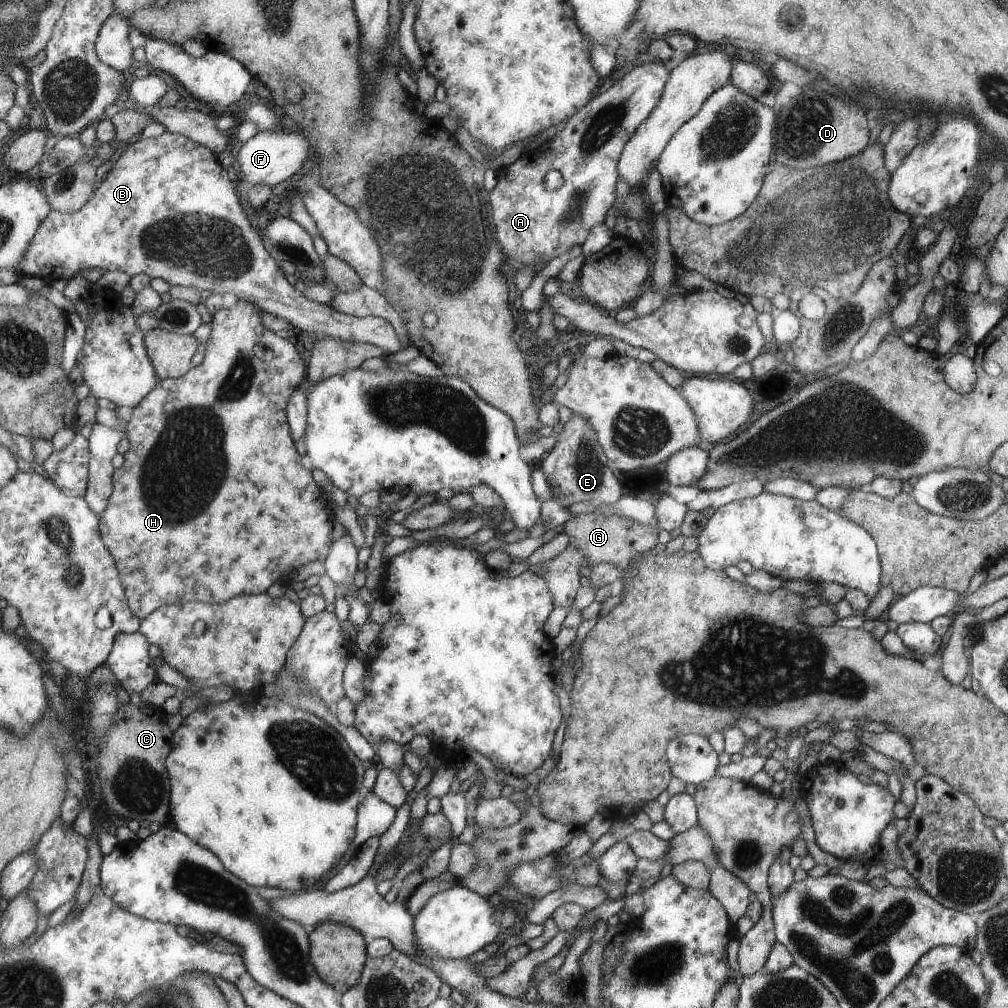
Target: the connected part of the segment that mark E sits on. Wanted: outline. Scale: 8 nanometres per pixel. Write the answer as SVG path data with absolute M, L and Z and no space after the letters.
M572 413L571 417L563 425L561 432L553 434L556 442L552 448L547 450L540 458L540 469L544 474L546 482L552 489L550 494L556 497L555 502L561 507L568 507L575 503L592 503L593 505L610 505L622 496L620 486L613 470L608 466L608 460L603 454L602 446L596 441L595 431L588 424L588 421L577 413Z

